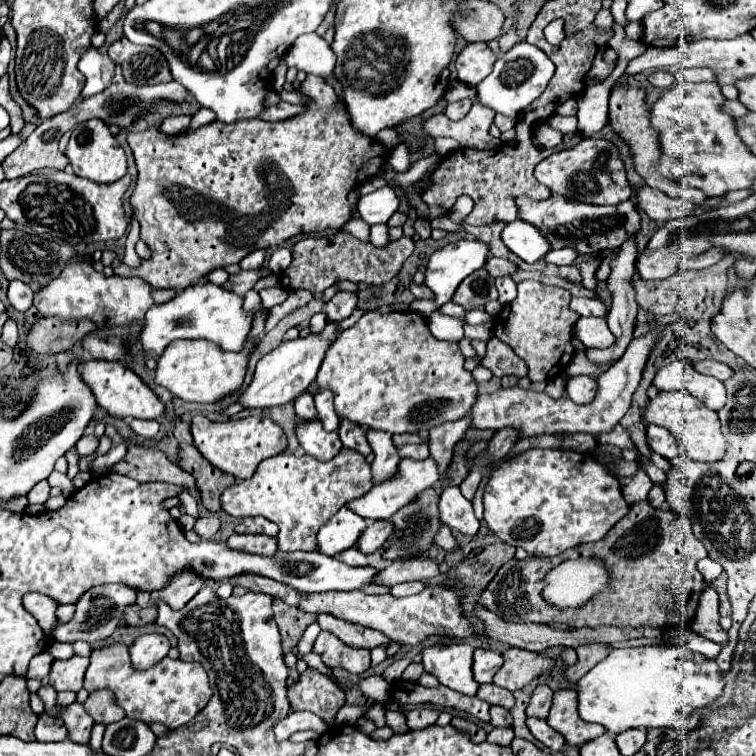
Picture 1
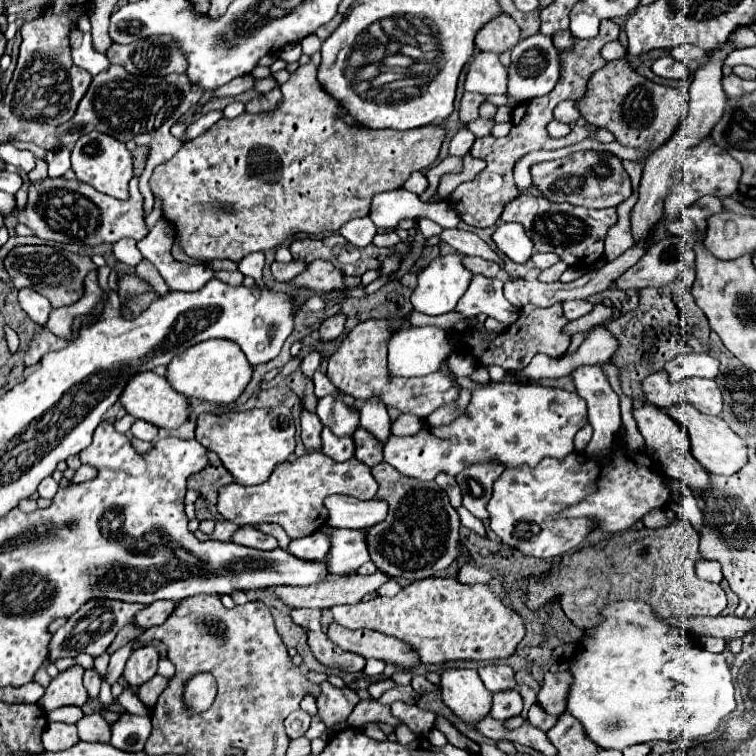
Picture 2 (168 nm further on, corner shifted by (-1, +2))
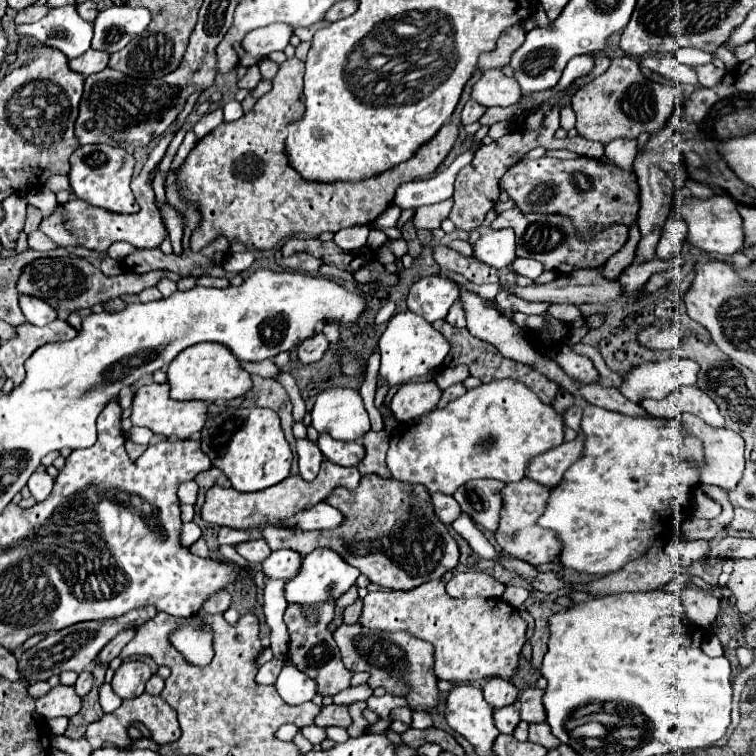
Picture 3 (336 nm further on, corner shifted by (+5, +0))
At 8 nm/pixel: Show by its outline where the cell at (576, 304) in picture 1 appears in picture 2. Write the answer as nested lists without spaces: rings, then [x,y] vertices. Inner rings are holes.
[[[568,301],[568,303],[564,303],[564,315],[566,315],[568,321],[574,321],[574,319],[578,319],[578,317],[590,313],[590,311],[592,311],[592,303],[588,303],[588,301]]]

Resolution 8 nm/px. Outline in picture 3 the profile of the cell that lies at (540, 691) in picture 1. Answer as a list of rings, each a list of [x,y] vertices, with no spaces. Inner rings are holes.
[[[534,723],[534,725],[530,725],[530,729],[528,729],[528,741],[538,743],[538,745],[542,745],[546,749],[552,749],[552,747],[560,745],[560,741],[550,733],[550,725],[546,725],[546,723]]]

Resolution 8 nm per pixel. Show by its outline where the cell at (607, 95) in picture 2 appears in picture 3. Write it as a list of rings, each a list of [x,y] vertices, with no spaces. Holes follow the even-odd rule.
[[[630,57],[612,59],[610,69],[580,87],[572,97],[572,109],[576,113],[576,131],[600,143],[610,139],[638,139],[640,133],[658,133],[676,113],[676,104],[681,101],[680,86],[660,85],[644,79],[640,67]]]

